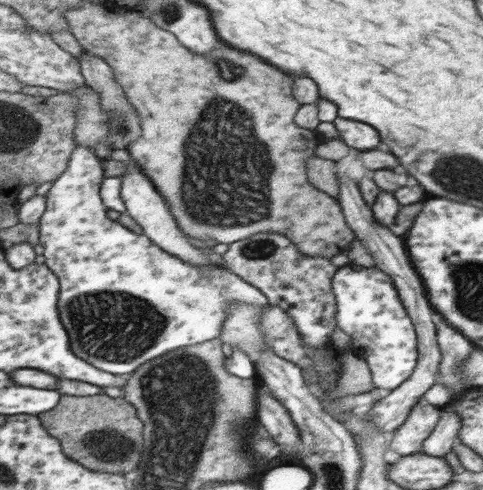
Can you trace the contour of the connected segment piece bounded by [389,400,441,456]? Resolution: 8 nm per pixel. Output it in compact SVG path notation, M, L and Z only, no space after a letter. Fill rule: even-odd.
M422 400L413 404L407 418L390 436L390 448L399 456L421 453L422 444L438 424L440 411L441 408Z

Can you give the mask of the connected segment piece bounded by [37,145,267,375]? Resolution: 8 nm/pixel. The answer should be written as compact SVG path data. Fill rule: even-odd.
M75 145L75 150L71 151L70 162L67 162L66 170L53 181L51 187L45 194L45 210L38 220L37 243L42 247L42 255L45 258L44 266L55 276L58 280L59 295L57 302L57 313L59 313L59 320L63 324L67 336L69 336L69 346L71 352L81 360L87 360L87 364L95 364L95 368L103 370L111 375L131 374L135 368L141 368L139 364L161 356L161 354L168 353L171 350L179 347L189 347L193 344L201 343L209 339L215 339L219 336L219 331L223 328L223 322L227 320L227 313L229 313L228 306L232 302L238 304L246 304L247 306L262 306L267 305L266 298L263 297L262 292L246 281L240 276L230 273L229 270L221 267L213 266L211 269L197 269L196 267L184 264L177 257L171 256L169 253L159 250L158 246L151 244L143 234L133 234L131 230L119 226L117 222L109 220L105 216L105 208L101 206L101 198L99 198L99 182L101 182L101 168L99 168L99 160L87 150L87 147Z

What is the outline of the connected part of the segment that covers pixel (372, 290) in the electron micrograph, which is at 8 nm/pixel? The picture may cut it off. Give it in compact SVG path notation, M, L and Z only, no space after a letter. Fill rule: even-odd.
M349 263L335 272L335 276L331 279L331 288L334 290L335 309L337 309L335 324L343 334L349 336L350 352L362 358L369 366L375 390L378 388L393 390L399 384L406 382L413 375L414 368L418 364L418 336L413 321L407 316L406 309L395 292L391 276L384 274L375 265L365 268Z

